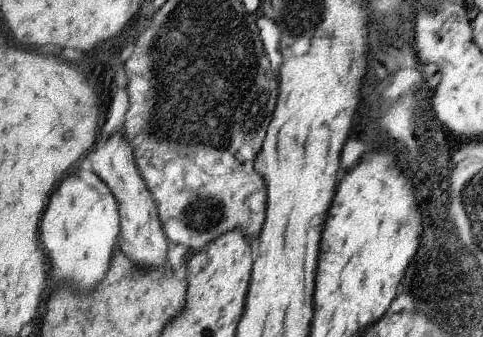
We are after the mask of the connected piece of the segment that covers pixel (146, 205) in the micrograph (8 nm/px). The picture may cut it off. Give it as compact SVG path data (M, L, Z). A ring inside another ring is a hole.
M114 132L104 146L88 152L88 162L92 172L112 190L114 198L120 204L120 250L138 266L158 266L166 260L166 232L158 214L158 206L152 202L152 192L144 184L140 170L134 160L132 144L122 138L120 132Z

